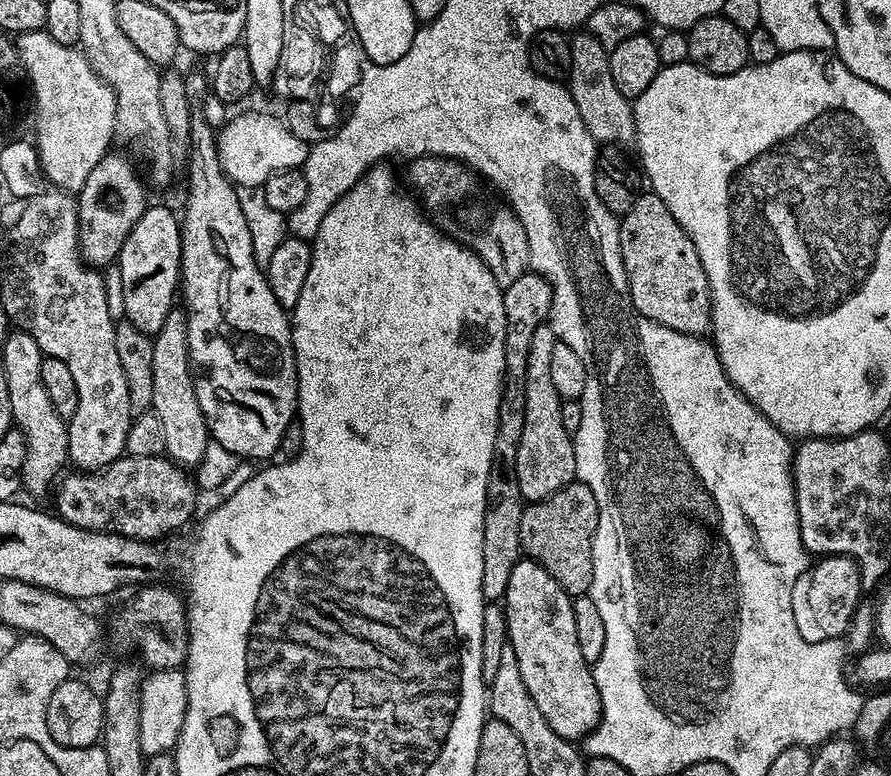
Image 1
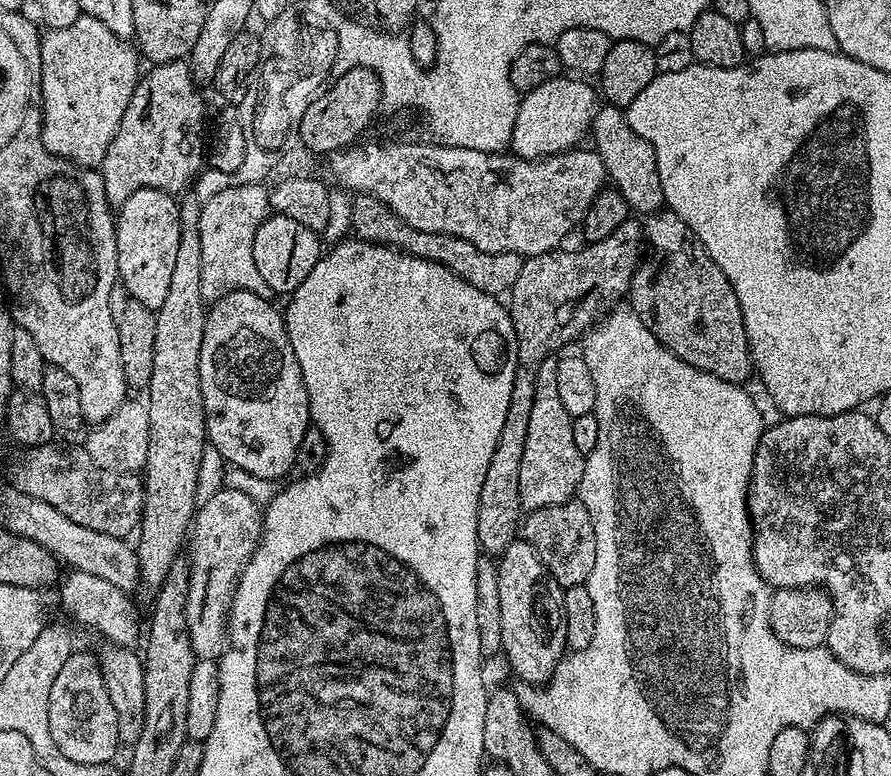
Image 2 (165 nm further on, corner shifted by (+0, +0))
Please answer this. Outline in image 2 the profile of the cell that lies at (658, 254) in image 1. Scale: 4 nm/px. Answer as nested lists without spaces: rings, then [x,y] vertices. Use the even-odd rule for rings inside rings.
[[[671,210],[651,213],[642,227],[652,257],[637,267],[632,279],[627,295],[632,311],[642,318],[650,334],[682,362],[713,372],[731,384],[743,385],[744,379],[753,375],[754,365],[734,286],[730,286],[726,274],[712,261],[690,226]]]

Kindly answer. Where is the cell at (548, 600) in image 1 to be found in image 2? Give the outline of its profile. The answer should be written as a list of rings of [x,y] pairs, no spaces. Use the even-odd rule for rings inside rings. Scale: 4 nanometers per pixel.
[[[517,538],[498,557],[499,601],[502,612],[502,656],[526,684],[543,686],[566,655],[564,589],[542,566],[542,558],[528,541]]]

